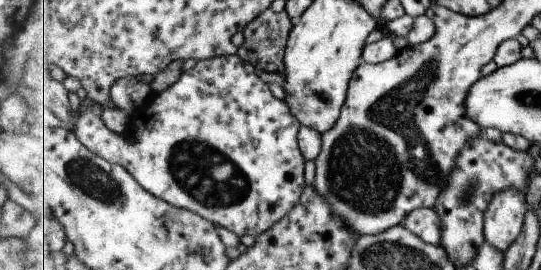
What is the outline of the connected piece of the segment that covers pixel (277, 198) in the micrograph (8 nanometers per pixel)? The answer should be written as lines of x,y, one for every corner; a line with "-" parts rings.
238,54
225,55
213,59
203,60
196,64
194,68
182,73
180,78
167,90
162,91
153,98
153,100
143,106
140,110
138,125
133,126
133,130
129,133
123,133
129,141
129,157
104,157
111,163
116,163
128,168
132,172
133,177
147,190
149,193
164,199
167,203
175,207
192,211
201,215
206,220
214,224
225,227
237,236
252,235
259,237
265,231
269,231
271,227
275,227
277,223
284,219
297,203
299,203
301,195
304,194
306,182
306,163
304,153
301,152
298,135
301,130
300,120
292,113
292,109
284,100
279,100
269,89
268,83
261,79
260,74
253,67
252,63
241,59

